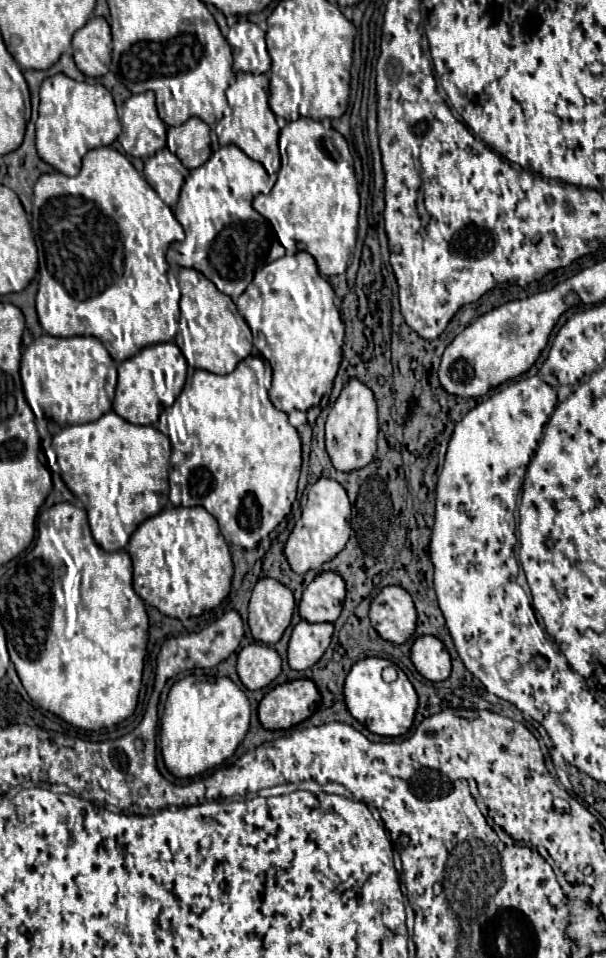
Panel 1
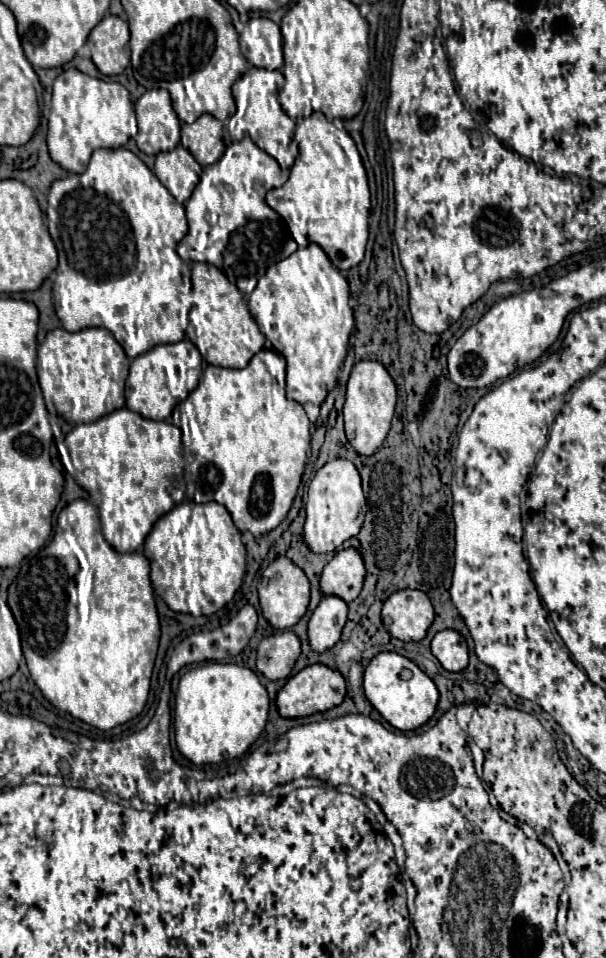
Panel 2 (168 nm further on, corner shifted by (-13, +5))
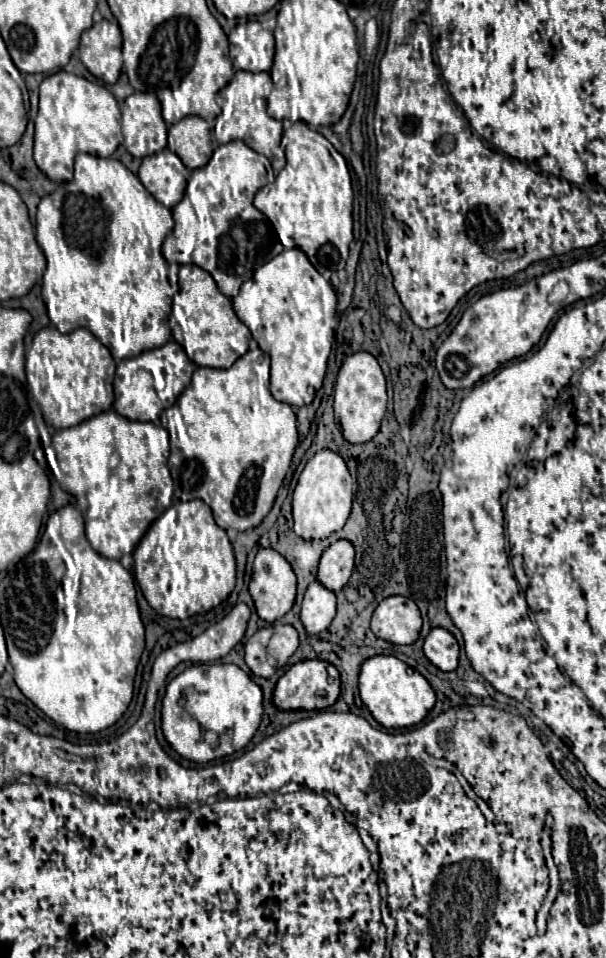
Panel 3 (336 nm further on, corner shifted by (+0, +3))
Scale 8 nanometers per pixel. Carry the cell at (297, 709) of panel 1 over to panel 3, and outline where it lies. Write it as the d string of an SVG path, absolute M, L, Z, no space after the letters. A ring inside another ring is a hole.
M304 660L294 666L290 666L284 676L280 676L272 704L280 710L324 710L332 706L340 696L340 674L338 670L324 660ZM318 692L324 692L322 696L316 696Z

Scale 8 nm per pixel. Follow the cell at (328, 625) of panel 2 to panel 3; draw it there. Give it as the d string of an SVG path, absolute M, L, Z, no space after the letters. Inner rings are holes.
M312 582L304 594L300 620L310 636L324 632L336 614L336 596L320 582Z

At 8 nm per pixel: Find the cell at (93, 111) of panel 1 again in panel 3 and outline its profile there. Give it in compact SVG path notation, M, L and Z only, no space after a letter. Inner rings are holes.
M64 70L42 80L39 87L38 116L34 120L34 160L38 168L54 182L72 180L72 164L78 152L112 156L123 140L121 111L102 84L88 82Z

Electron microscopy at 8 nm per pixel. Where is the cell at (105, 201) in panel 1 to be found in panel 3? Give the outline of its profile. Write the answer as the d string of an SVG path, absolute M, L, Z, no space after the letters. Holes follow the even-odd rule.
M78 154L74 160L74 178L70 182L60 182L56 186L54 192L46 194L40 204L38 204L38 214L34 214L34 218L30 218L32 224L36 222L36 240L42 248L42 252L46 254L48 260L48 268L44 272L44 280L42 280L42 298L50 316L50 322L62 332L72 332L76 328L88 328L104 346L108 346L108 350L112 352L114 360L124 360L124 358L134 358L138 354L142 354L144 350L152 350L158 346L164 346L170 340L170 329L173 339L183 339L181 345L184 344L184 334L182 334L182 326L176 322L176 318L172 316L172 306L174 306L174 295L180 289L178 286L179 266L169 264L164 260L160 246L164 242L164 238L170 234L170 230L174 228L174 220L172 220L172 212L170 208L162 206L140 182L140 178L136 174L132 174L120 160L116 158L98 158L92 154Z

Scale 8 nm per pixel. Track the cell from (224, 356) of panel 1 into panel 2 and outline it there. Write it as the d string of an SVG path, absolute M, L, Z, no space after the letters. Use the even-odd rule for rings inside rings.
M199 262L193 264L193 306L201 318L205 360L209 364L223 368L245 368L247 362L263 348L265 336L251 318L245 296L223 276L223 272L219 272L219 268Z

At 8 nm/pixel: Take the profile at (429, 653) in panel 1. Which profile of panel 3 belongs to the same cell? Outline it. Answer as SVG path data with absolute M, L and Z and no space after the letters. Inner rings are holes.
M432 628L424 640L426 658L442 672L450 672L458 666L458 652L458 640L444 628Z

